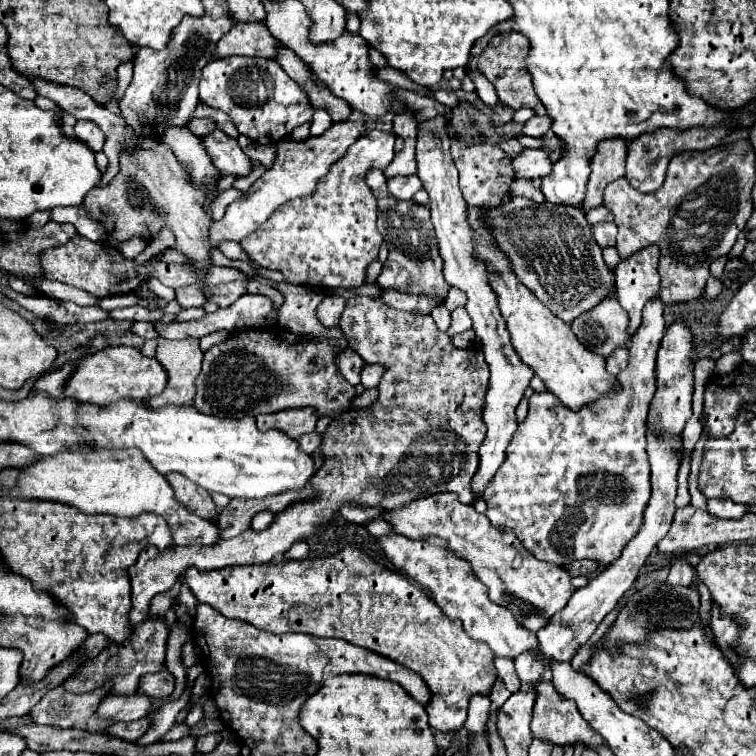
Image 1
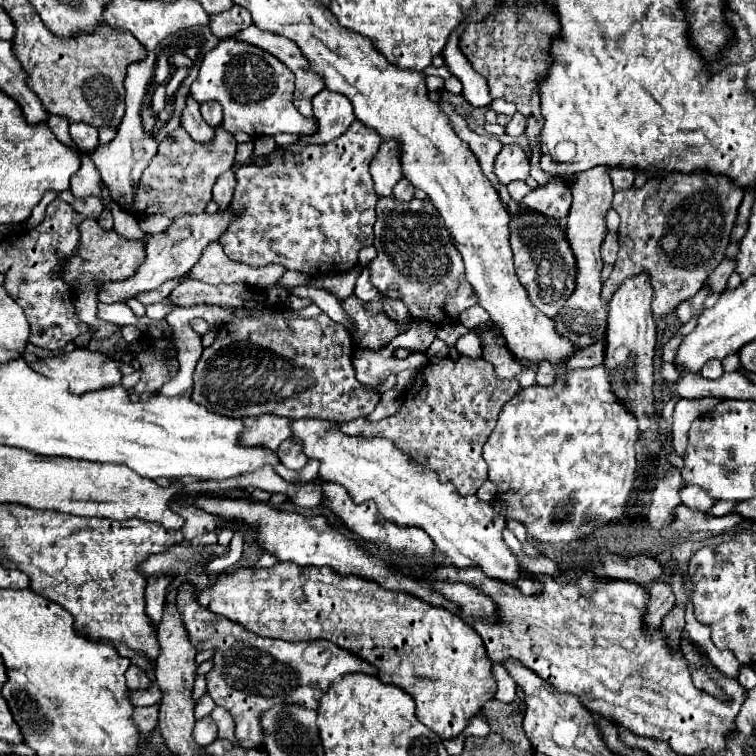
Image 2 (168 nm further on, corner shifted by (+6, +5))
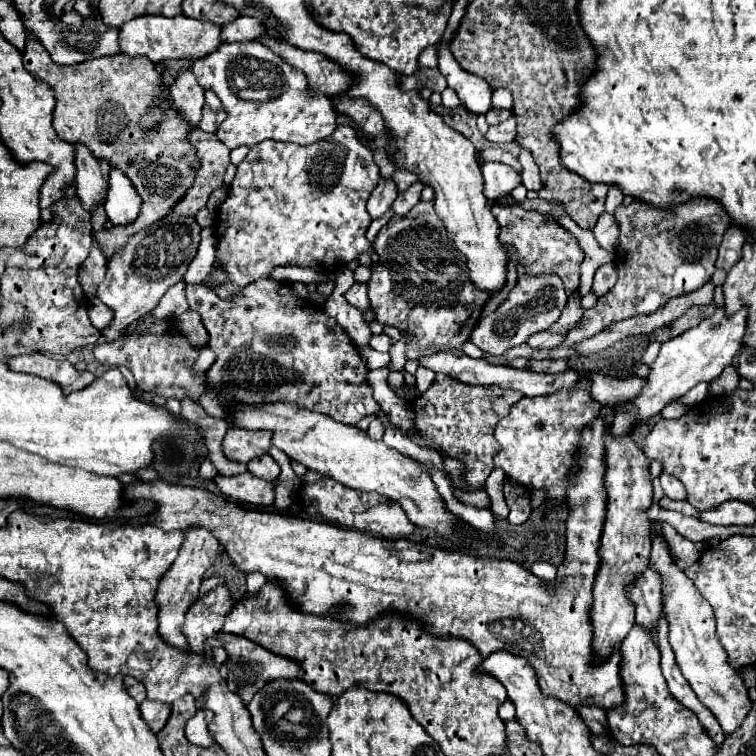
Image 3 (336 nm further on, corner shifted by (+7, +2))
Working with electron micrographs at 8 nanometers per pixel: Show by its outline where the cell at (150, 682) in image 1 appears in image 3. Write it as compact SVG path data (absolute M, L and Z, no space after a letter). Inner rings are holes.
M126 675L126 677L124 677L124 685L126 685L128 693L130 693L138 703L142 703L142 701L146 699L146 689L144 689L144 687L142 687L142 683L140 683L140 681L136 681L134 677Z

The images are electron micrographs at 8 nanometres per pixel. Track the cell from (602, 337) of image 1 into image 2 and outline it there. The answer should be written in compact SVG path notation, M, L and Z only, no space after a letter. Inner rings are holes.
M597 166L587 172L581 172L577 176L579 180L573 186L573 206L567 216L567 242L571 244L571 250L575 252L575 264L577 264L577 278L575 278L575 292L567 298L565 306L559 310L559 316L555 316L555 330L571 340L575 348L585 348L595 344L597 340L605 338L607 332L607 302L601 300L601 256L599 248L603 244L603 236L607 234L605 228L605 214L611 208L613 200L613 188L609 180L609 168Z

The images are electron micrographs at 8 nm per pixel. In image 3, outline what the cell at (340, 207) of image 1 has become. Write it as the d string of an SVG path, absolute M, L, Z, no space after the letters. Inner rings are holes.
M336 127L330 137L306 147L278 141L262 141L254 145L238 165L228 197L216 213L216 259L228 271L228 283L216 287L218 295L230 297L248 283L268 277L272 267L278 265L298 265L334 275L336 269L344 269L346 263L358 259L370 249L366 231L372 219L366 211L366 199L378 179L380 171L372 159L372 149L358 141L352 127Z

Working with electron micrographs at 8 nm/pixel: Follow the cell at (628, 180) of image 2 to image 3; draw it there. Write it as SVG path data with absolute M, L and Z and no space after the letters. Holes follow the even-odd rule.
M612 185L612 187L608 189L608 197L606 197L606 213L614 213L614 209L622 203L622 199L624 199L624 195L622 195L620 187Z

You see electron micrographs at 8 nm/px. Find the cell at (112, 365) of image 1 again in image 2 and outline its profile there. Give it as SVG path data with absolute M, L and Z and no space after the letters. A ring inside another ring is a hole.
M75 348L69 354L47 356L29 364L35 372L47 378L63 378L69 382L73 394L83 394L99 388L107 388L121 382L121 362L107 358L87 348Z

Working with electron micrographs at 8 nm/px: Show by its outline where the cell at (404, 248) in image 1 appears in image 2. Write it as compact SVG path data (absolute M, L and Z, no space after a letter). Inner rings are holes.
M381 198L377 202L375 242L377 258L369 264L371 284L381 296L403 300L411 320L429 320L435 326L457 324L463 310L477 304L471 284L465 280L463 260L453 246L439 212L429 200L399 202Z

